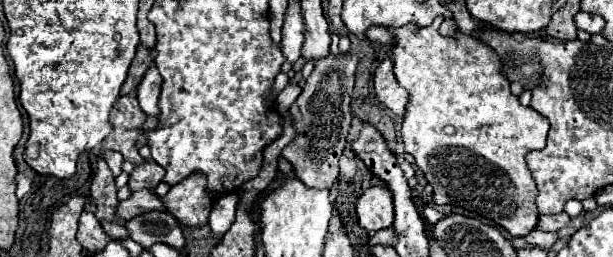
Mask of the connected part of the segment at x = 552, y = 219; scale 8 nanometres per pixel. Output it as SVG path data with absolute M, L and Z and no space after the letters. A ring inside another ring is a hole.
M561 212L557 216L541 216L539 218L539 230L545 230L545 232L557 232L561 228L565 228L569 224L571 216L567 212Z

